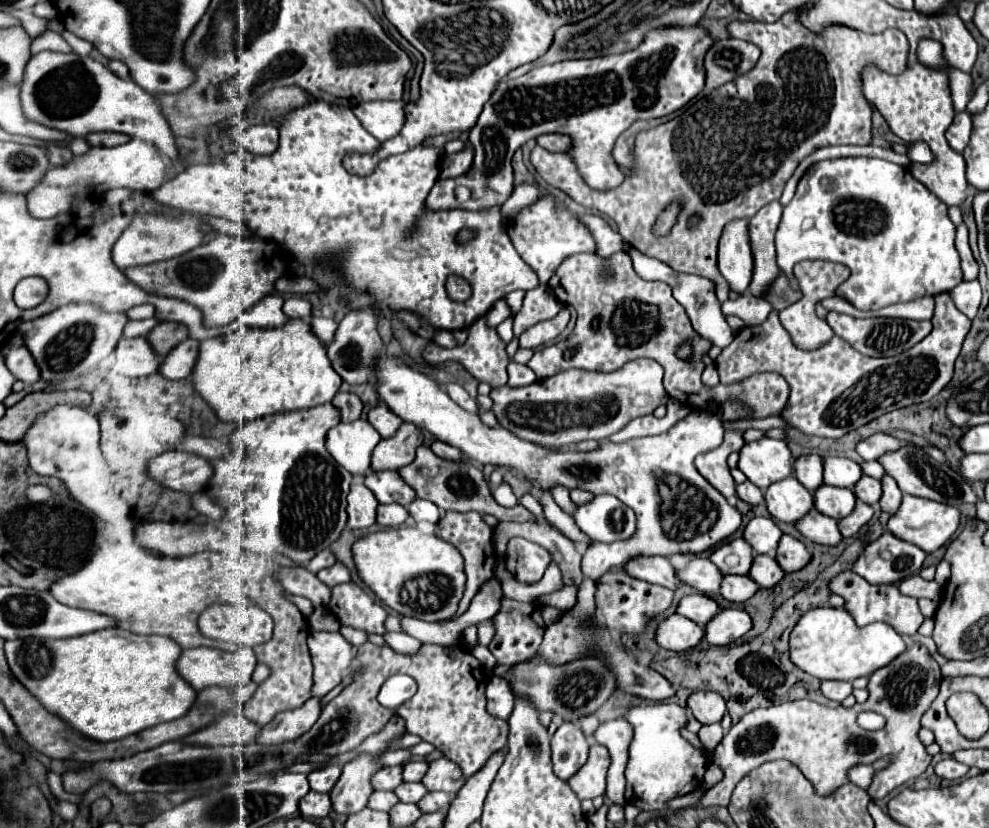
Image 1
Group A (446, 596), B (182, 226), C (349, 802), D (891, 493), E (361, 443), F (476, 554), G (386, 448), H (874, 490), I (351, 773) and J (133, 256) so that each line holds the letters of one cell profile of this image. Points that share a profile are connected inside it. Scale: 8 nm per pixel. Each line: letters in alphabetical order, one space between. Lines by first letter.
A
B J
C I
D
E
F
G
H

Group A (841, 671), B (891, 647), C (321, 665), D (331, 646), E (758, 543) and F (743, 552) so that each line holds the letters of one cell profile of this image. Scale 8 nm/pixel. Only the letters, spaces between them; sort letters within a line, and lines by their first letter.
A B
C D
E
F

